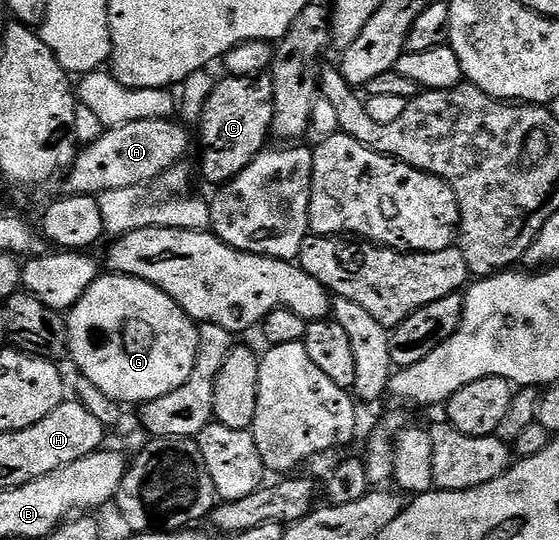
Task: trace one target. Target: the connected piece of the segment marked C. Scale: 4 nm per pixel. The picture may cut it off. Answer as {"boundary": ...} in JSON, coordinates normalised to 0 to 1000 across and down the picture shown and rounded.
{"boundary":[[[404,143],[386,161],[376,163],[377,178],[365,198],[363,222],[352,235],[352,265],[363,270],[356,287],[354,307],[363,307],[360,324],[383,343],[408,339],[438,306],[445,306],[479,270],[490,217],[488,150],[481,143]]]}

